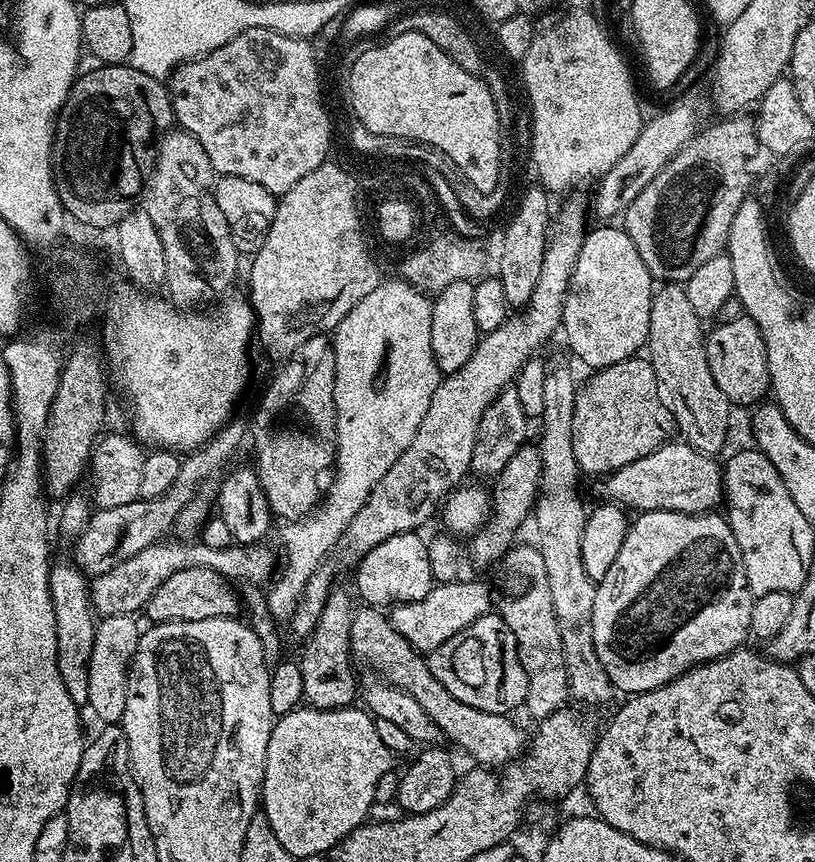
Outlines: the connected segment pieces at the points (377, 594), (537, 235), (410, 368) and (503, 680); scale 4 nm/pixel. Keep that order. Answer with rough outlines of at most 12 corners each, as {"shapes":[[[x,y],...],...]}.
{"shapes":[[[394,534],[354,569],[368,606],[418,602],[434,587],[425,537]],[[532,192],[498,244],[509,309],[530,302],[550,239],[549,193]],[[384,278],[335,328],[336,418],[360,432],[280,536],[266,592],[310,574],[398,462],[442,379],[432,300]],[[480,616],[435,648],[434,678],[471,708],[526,698],[514,634]]]}

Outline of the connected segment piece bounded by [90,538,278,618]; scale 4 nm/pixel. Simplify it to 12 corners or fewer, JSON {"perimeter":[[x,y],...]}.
{"perimeter":[[168,538],[91,577],[97,617],[131,616],[178,570],[267,585],[267,543],[222,550]]}

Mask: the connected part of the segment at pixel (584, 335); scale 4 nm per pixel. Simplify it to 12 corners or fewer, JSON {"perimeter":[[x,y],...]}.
{"perimeter":[[623,227],[585,235],[562,336],[599,370],[648,343],[654,277]]}

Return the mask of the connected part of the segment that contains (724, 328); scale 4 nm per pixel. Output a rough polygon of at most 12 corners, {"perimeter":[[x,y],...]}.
{"perimeter":[[749,316],[716,324],[710,374],[733,405],[770,392],[768,351]]}

